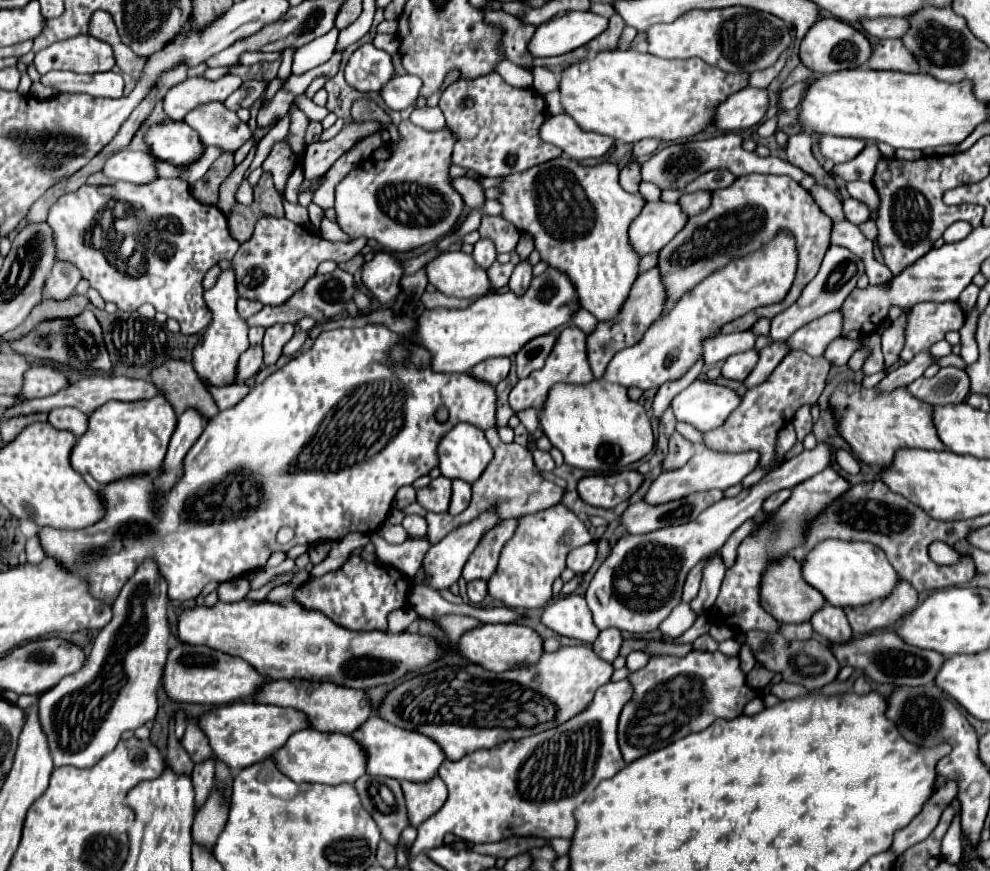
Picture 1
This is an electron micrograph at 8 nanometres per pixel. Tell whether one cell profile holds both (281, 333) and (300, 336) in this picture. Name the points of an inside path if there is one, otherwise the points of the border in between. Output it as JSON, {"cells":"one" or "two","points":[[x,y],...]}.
{"cells":"two","points":[[282,355],[284,346],[293,337],[295,330],[297,328]]}

